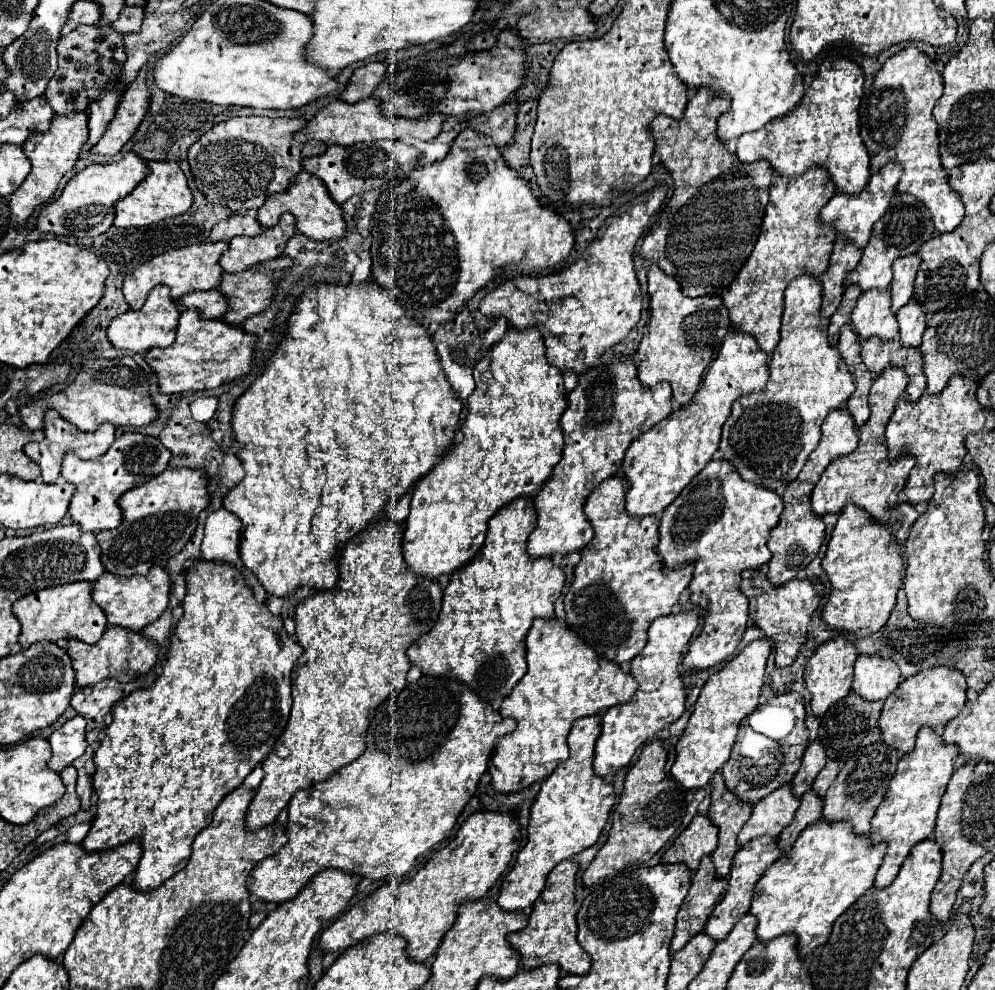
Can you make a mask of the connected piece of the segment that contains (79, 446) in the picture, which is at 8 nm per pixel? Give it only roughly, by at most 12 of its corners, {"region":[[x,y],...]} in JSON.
{"region":[[45,410],[45,440],[23,452],[41,480],[59,480],[68,451],[91,460],[115,440],[115,428],[81,432],[57,410]]}

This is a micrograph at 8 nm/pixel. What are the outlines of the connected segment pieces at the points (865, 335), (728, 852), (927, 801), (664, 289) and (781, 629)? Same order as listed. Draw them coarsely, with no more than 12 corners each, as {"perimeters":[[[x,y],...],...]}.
{"perimeters":[[[889,290],[861,294],[849,324],[861,342],[897,336]],[[713,778],[709,818],[719,828],[711,854],[717,878],[729,874],[737,834],[751,814]],[[933,728],[899,760],[871,820],[887,844],[875,876],[893,884],[911,848],[933,834],[957,762]],[[649,270],[649,324],[637,372],[687,406],[729,314]],[[763,570],[741,574],[749,616],[787,668],[807,640],[823,586],[769,586]]]}

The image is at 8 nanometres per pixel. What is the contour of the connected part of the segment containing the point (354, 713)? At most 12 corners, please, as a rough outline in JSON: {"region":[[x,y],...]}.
{"region":[[403,528],[353,536],[295,610],[291,716],[245,830],[365,750],[441,612]]}

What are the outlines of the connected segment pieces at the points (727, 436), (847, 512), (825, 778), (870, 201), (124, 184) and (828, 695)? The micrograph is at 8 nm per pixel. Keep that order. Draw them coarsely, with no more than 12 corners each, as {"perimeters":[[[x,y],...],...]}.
{"perimeters":[[[787,286],[765,390],[737,398],[721,458],[777,494],[855,390],[817,318]],[[845,506],[821,562],[821,616],[865,638],[887,624],[903,558]],[[827,762],[813,782],[813,792],[823,798],[839,774],[837,762]],[[901,166],[871,174],[857,196],[835,194],[821,224],[855,246],[869,242],[885,214]],[[127,152],[91,164],[37,218],[41,232],[93,238],[149,174]],[[821,644],[805,666],[813,716],[851,690],[857,650]]]}

